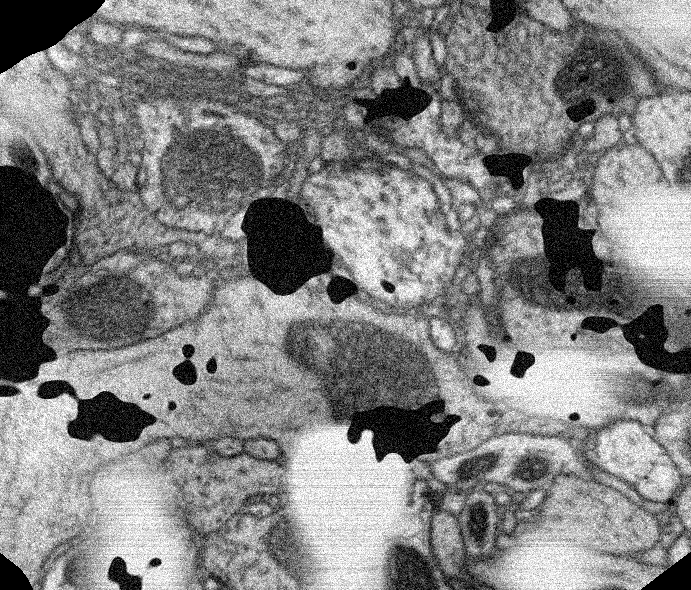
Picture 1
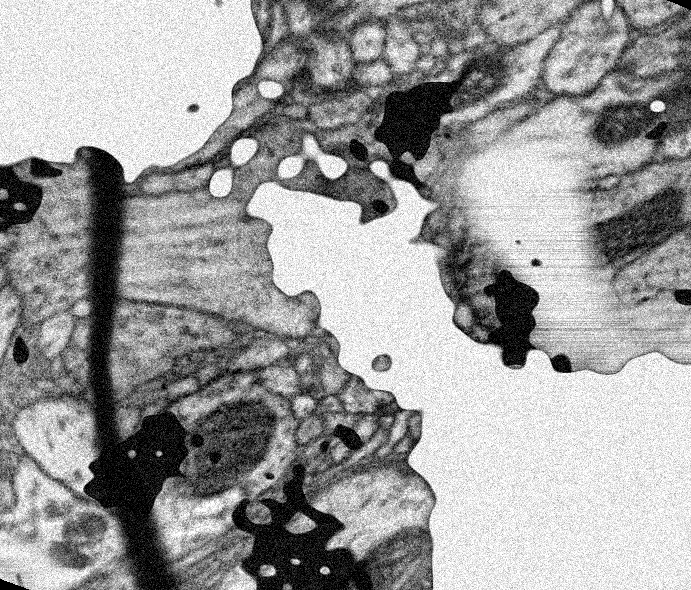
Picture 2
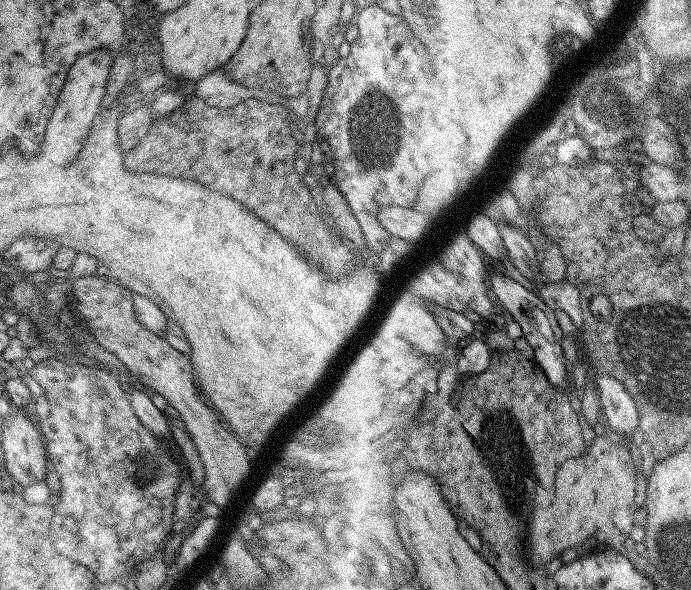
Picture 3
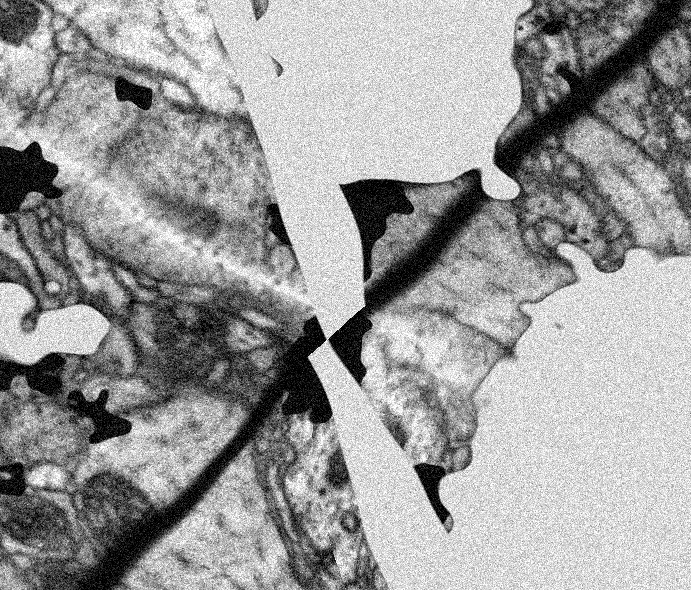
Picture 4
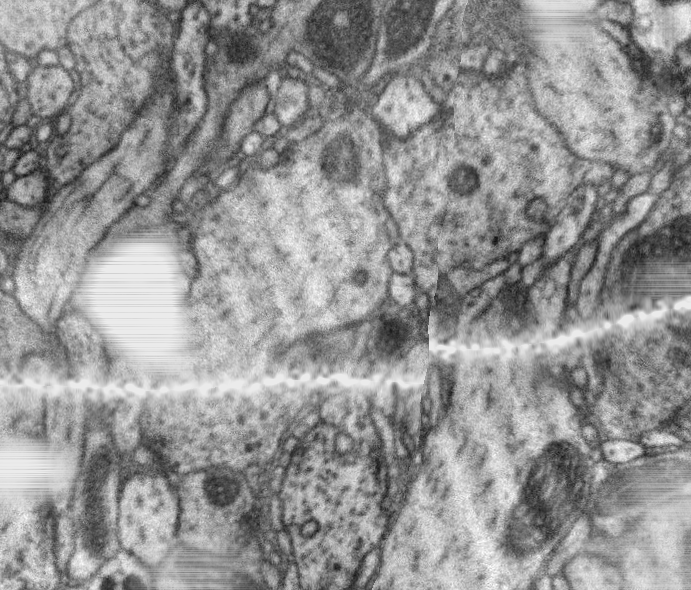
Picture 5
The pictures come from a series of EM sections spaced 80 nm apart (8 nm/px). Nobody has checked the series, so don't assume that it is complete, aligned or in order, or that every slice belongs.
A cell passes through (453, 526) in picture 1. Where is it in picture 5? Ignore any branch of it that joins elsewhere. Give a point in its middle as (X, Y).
(292, 101)

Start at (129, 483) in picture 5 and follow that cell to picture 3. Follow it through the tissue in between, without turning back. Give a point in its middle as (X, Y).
(204, 31)

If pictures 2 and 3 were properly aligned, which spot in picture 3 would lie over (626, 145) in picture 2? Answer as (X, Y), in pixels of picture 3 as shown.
(472, 576)

